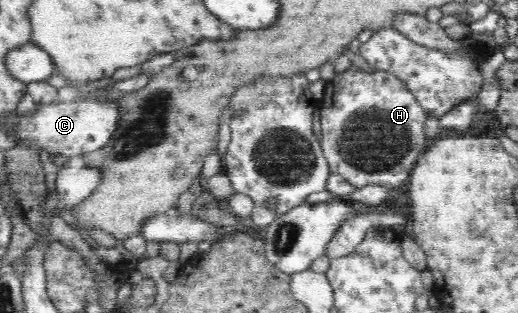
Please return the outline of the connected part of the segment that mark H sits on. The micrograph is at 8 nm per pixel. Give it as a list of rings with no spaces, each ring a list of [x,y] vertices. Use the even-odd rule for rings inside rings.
[[[352,66],[326,82],[319,108],[322,128],[320,148],[328,161],[330,171],[358,188],[381,185],[391,190],[390,198],[397,196],[396,191],[409,180],[409,174],[430,145],[425,134],[426,110],[421,108],[403,81],[384,71],[366,74]]]

